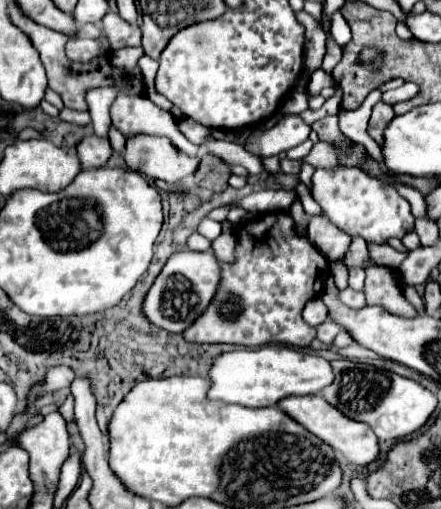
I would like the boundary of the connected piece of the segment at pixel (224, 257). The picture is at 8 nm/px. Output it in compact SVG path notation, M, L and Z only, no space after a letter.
M221 233L215 241L213 241L213 253L215 257L225 263L225 261L235 261L235 245L237 245L237 239L235 235L227 235L227 233Z

